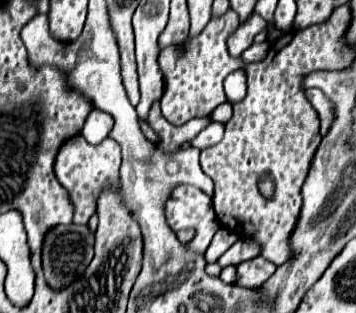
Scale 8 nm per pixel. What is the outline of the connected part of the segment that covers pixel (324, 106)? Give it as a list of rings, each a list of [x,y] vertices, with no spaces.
[[[306,89],[306,95],[312,103],[312,107],[318,111],[318,117],[322,121],[322,127],[320,127],[320,135],[326,137],[326,133],[330,131],[332,123],[334,123],[334,117],[336,117],[336,111],[334,111],[334,103],[330,99],[326,99],[326,95],[320,91],[320,89]]]

